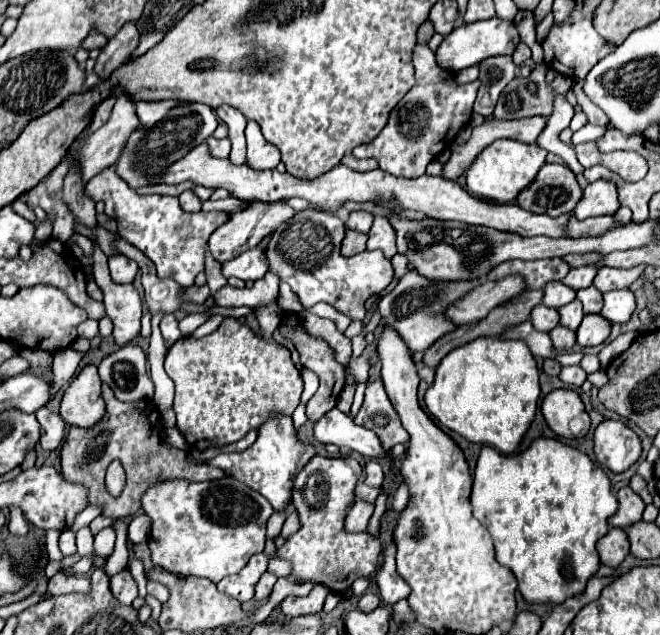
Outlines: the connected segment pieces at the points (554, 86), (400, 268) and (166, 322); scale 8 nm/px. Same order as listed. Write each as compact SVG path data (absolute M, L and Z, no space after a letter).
M536 64L528 78L516 76L500 94L494 110L494 118L526 118L544 116L550 118L554 108L554 96L564 96L571 89L573 79L558 74L554 82L546 82L546 64Z
M396 254L392 259L391 259L393 268L394 268L394 279L399 280L408 272L408 260L406 256L401 255L401 254Z
M166 314L160 322L160 328L162 328L162 336L164 336L164 344L170 348L176 340L182 338L180 334L180 328L178 328L178 322L174 318L174 314Z

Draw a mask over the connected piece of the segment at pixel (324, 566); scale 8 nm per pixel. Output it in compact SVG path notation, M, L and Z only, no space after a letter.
M314 456L308 466L298 472L292 488L292 506L298 510L302 528L278 548L278 556L292 562L294 572L288 576L290 582L318 582L328 586L332 592L342 594L360 576L372 576L378 566L382 552L380 540L368 532L348 534L344 530L344 518L354 502L354 488L362 474L362 466L354 458L324 458Z

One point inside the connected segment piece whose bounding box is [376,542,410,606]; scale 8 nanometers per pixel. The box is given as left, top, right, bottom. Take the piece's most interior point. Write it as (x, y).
(392, 588)

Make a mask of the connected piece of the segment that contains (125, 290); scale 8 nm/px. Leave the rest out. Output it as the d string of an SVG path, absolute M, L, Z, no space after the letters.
M94 246L94 280L104 292L106 314L114 322L114 340L118 346L128 344L132 338L140 334L140 316L142 316L142 300L132 284L118 286L112 282L108 272L108 258Z

